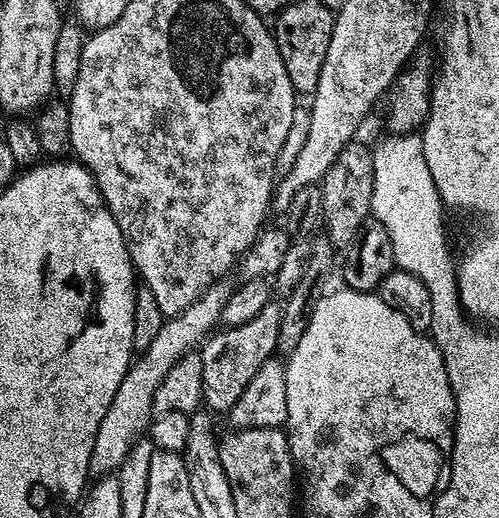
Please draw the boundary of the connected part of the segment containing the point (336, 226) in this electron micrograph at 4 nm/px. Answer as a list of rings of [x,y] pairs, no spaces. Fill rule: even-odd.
[[[354,139],[340,151],[335,163],[331,164],[319,182],[323,195],[323,233],[333,244],[334,250],[344,251],[355,239],[359,227],[373,212],[373,188],[375,167],[373,149],[365,146],[361,139]]]

